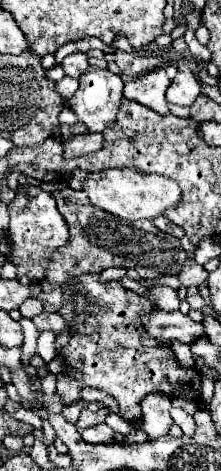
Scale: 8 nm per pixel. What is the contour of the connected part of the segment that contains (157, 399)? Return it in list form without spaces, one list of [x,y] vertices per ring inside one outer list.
[[[147,394],[141,400],[143,410],[143,430],[149,434],[149,440],[155,440],[171,428],[173,420],[169,416],[171,398],[167,394]]]

